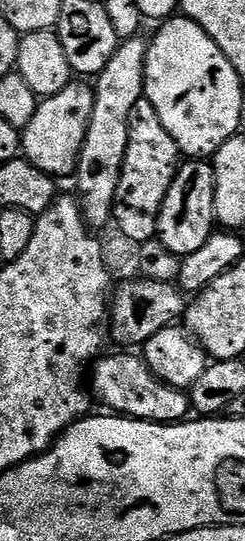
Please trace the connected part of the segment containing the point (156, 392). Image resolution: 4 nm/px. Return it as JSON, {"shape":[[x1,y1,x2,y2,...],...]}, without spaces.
{"shape":[[117,352,121,354,109,354,98,357,92,363,91,373,87,378,87,386,92,397,97,398,106,406,106,411,117,416,138,418,148,422,161,422,165,426,171,426,178,422,186,421,190,417,191,407,186,391,169,386,146,364,144,357,129,352]]}

